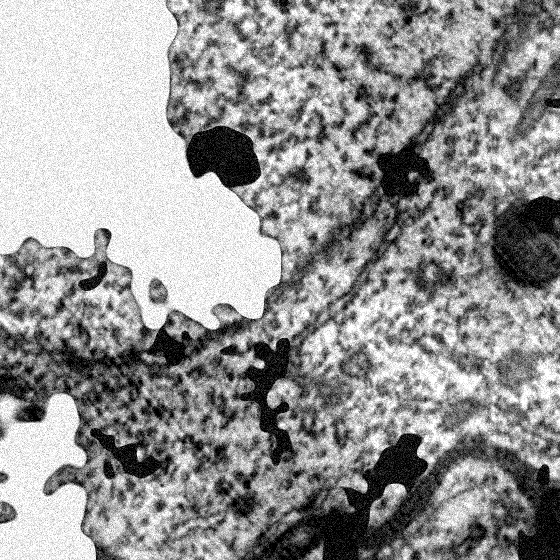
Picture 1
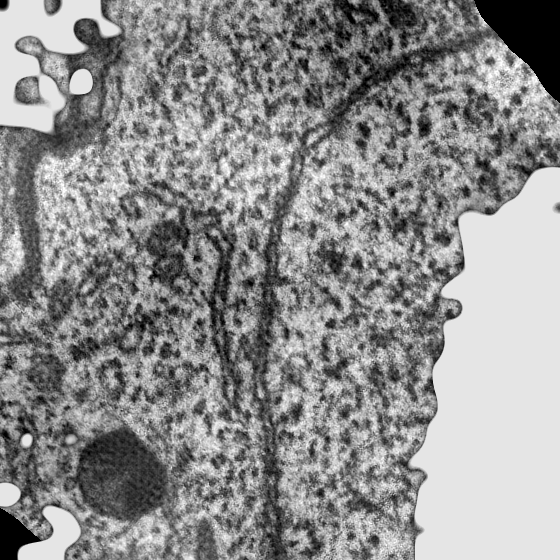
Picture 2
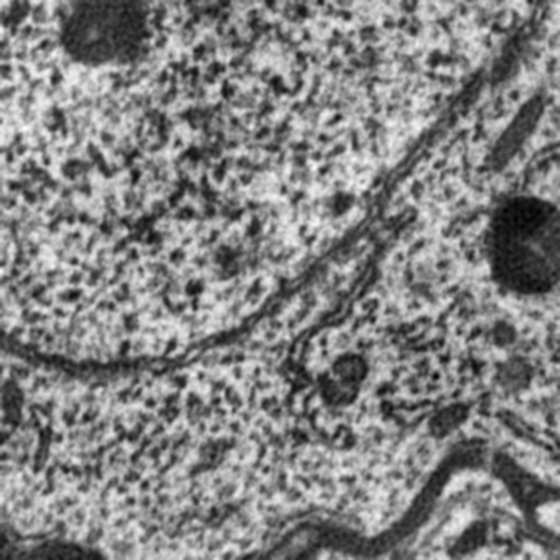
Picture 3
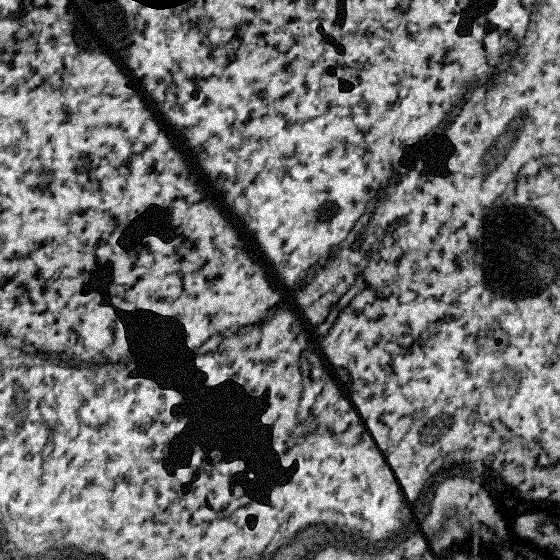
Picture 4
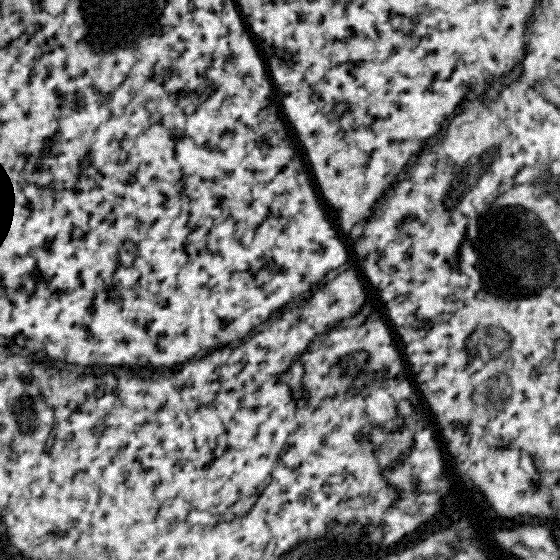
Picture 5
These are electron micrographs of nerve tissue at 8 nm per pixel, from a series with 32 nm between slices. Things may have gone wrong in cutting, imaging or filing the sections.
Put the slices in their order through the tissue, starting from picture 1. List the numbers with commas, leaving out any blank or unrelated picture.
1, 2, 3, 4, 5

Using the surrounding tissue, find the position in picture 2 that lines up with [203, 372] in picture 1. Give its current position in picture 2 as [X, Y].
[274, 160]

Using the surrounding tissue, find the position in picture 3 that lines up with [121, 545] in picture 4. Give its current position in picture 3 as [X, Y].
[114, 550]

